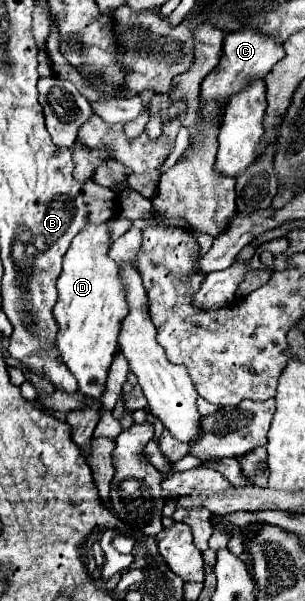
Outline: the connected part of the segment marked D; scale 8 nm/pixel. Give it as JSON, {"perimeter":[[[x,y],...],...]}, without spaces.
{"perimeter":[[[88,223],[72,241],[68,253],[64,255],[64,265],[62,265],[62,275],[58,279],[58,303],[54,307],[54,317],[60,325],[58,337],[56,337],[56,347],[66,363],[66,367],[72,371],[72,375],[78,381],[78,391],[82,391],[88,397],[98,399],[104,389],[106,389],[106,379],[108,379],[108,369],[114,359],[114,353],[118,349],[118,327],[122,325],[122,319],[126,317],[126,293],[122,287],[122,275],[118,275],[118,263],[108,257],[112,239],[108,227],[102,225],[92,225]]]}

